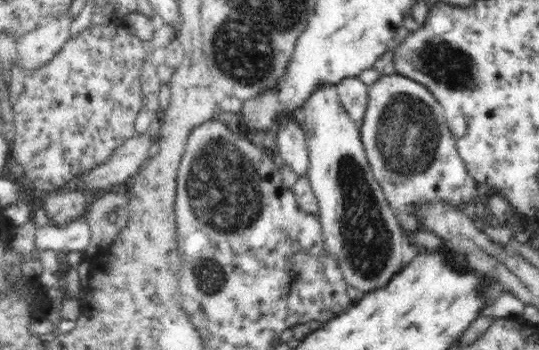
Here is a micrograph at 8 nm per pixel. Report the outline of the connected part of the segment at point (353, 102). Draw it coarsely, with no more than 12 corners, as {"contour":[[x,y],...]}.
{"contour":[[346,77],[336,86],[345,111],[361,123],[368,85]]}

